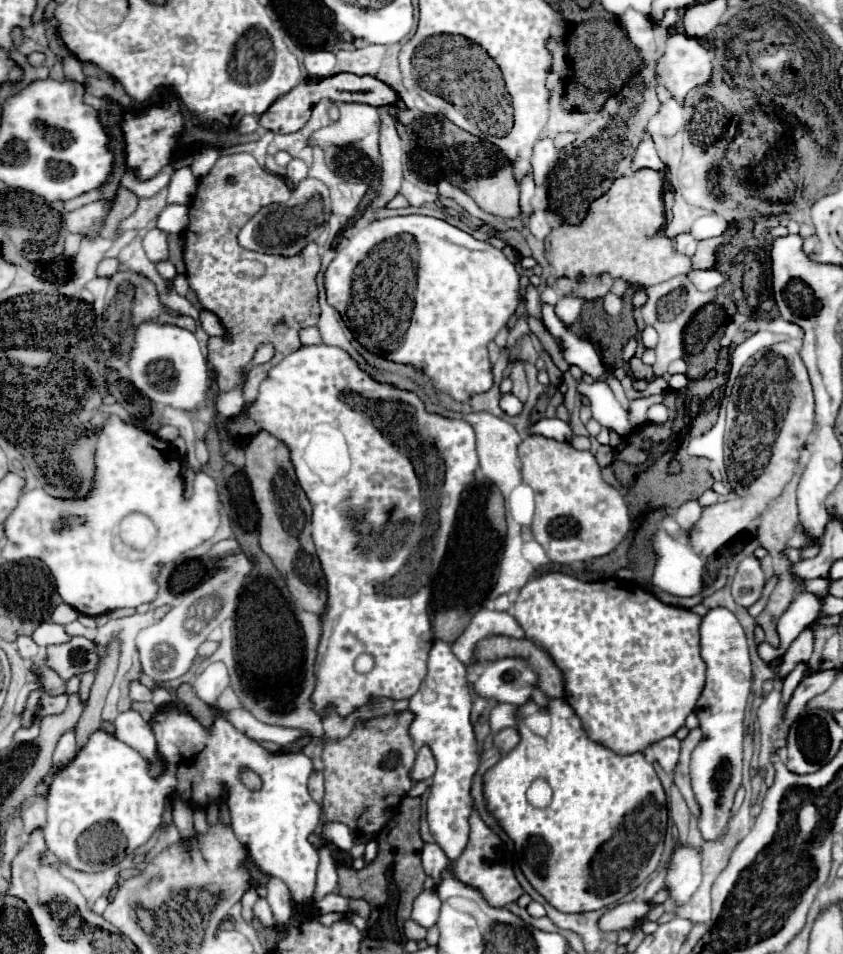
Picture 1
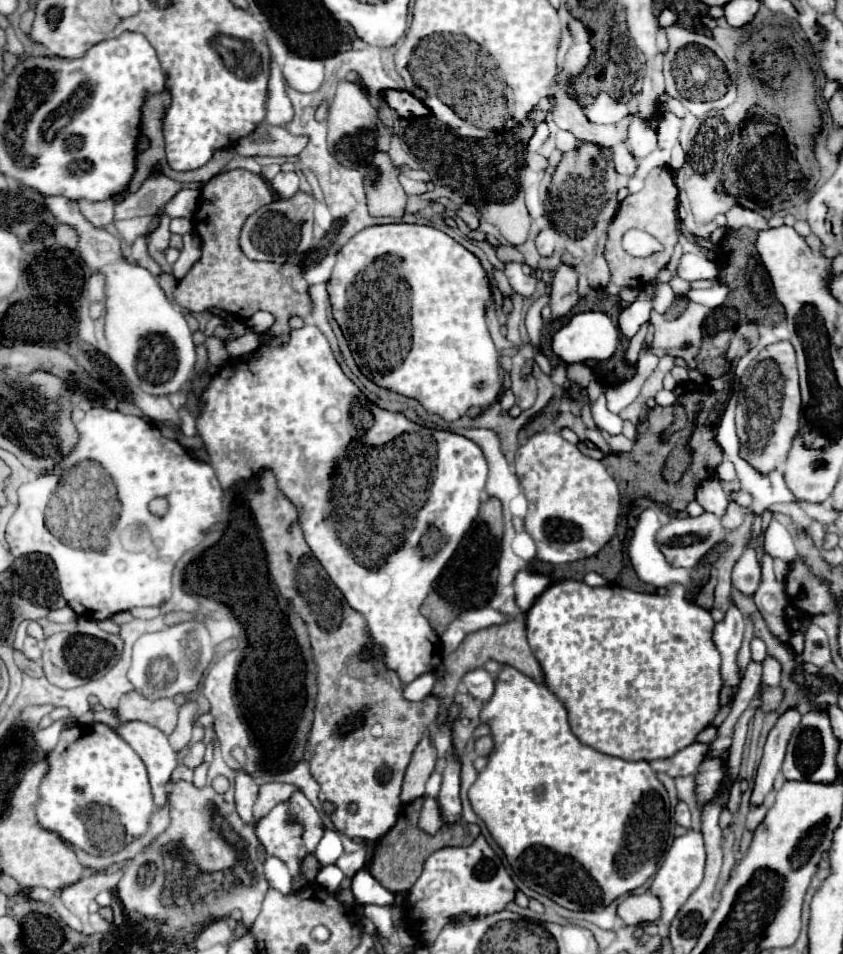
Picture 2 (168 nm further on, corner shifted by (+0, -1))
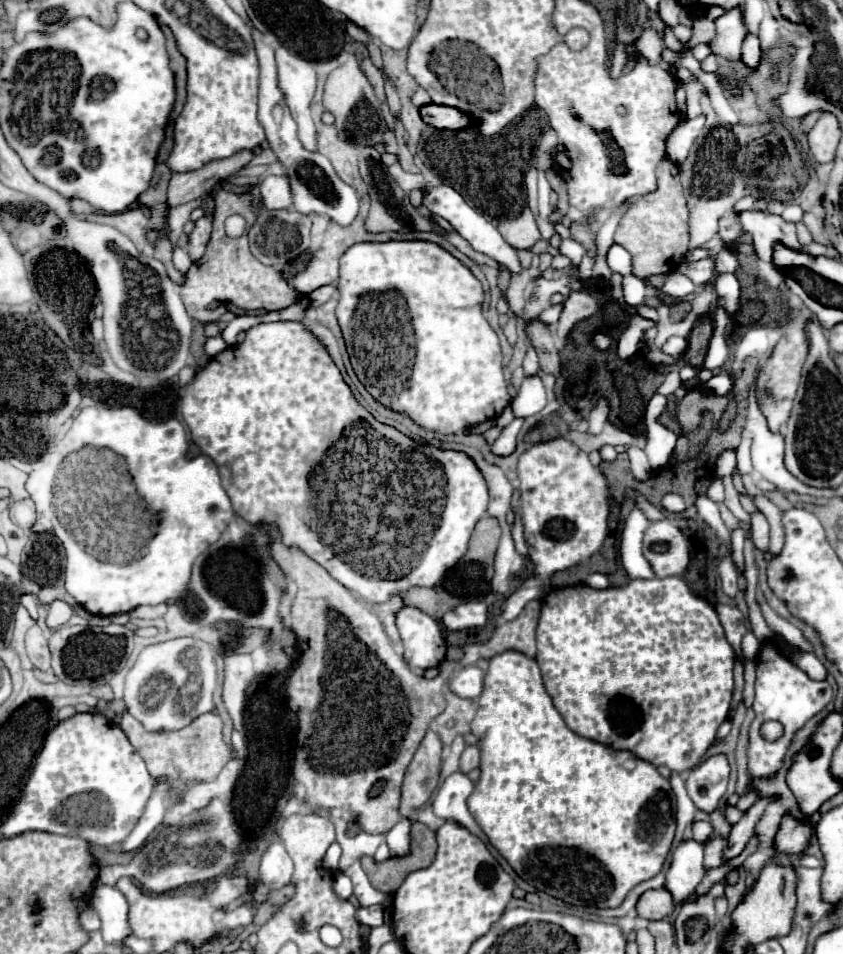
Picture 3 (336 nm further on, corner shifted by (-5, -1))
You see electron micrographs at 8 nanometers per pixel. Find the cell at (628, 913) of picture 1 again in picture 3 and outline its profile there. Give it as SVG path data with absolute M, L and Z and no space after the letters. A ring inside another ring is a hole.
M667 889L647 891L641 895L637 903L637 913L639 917L645 917L645 919L665 919L673 909L675 909L675 903Z

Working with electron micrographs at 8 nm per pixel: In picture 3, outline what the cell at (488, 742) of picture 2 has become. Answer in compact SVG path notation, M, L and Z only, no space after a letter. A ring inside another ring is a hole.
M473 745L473 747L467 747L459 759L459 771L461 773L469 773L471 769L475 769L479 765L479 749Z

